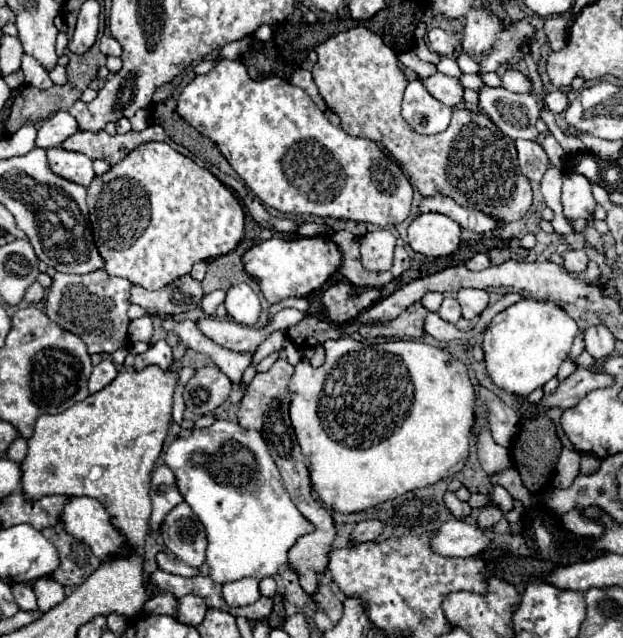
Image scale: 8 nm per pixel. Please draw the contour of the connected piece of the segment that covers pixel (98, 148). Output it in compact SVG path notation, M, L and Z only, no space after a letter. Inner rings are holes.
M150 125L144 131L130 131L126 135L108 135L106 131L98 131L98 133L78 131L76 135L72 135L72 139L66 139L62 147L68 151L84 153L90 159L104 159L106 163L116 165L134 147L148 143L148 141L164 141L174 147L174 143L170 141L170 137L164 133L160 125Z

